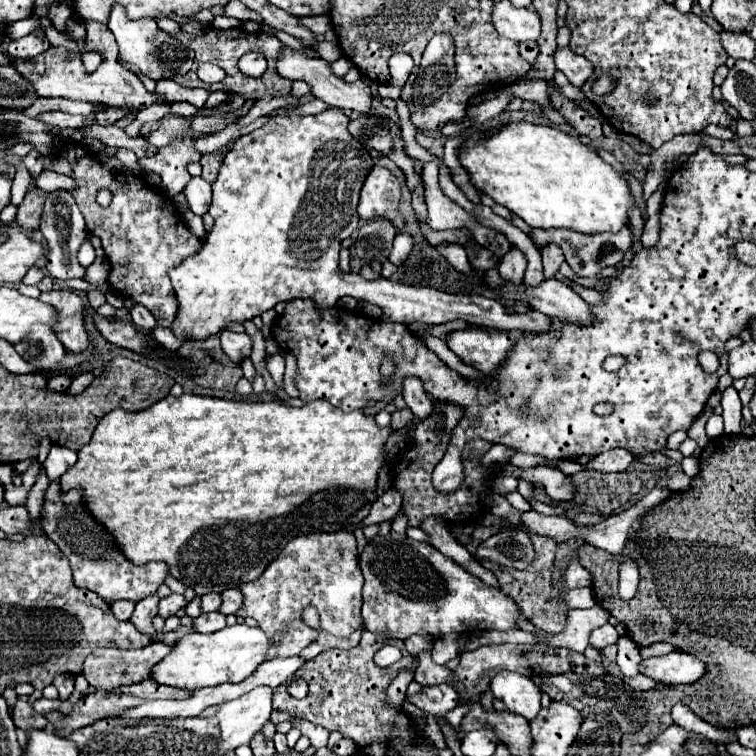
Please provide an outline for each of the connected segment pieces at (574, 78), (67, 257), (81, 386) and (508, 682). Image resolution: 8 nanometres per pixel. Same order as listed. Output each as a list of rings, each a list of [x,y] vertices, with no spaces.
[[[568,47],[556,49],[556,53],[558,53],[556,67],[568,77],[568,81],[574,87],[582,87],[586,83],[586,79],[594,73],[594,67],[584,57],[572,53]]]
[[[56,189],[50,191],[44,203],[44,213],[40,221],[40,231],[44,239],[48,241],[48,255],[46,255],[46,269],[52,277],[56,279],[72,279],[72,277],[84,277],[86,269],[78,263],[76,253],[86,237],[86,223],[84,217],[72,197],[70,191],[66,189]]]
[[[88,371],[88,373],[82,373],[82,375],[78,375],[76,379],[72,379],[72,385],[66,389],[66,393],[68,395],[78,395],[78,393],[82,393],[90,383],[94,381],[94,375]]]
[[[512,671],[498,673],[492,679],[490,689],[492,689],[494,697],[500,699],[508,707],[508,711],[522,715],[528,721],[534,719],[540,711],[538,685],[520,673],[512,673]]]

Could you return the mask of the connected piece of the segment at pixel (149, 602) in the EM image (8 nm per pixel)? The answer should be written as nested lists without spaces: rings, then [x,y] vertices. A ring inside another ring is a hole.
[[[152,593],[148,597],[144,597],[142,601],[136,603],[136,609],[132,613],[132,623],[136,625],[136,629],[140,629],[142,633],[150,635],[154,633],[154,627],[152,627],[152,617],[158,613],[158,593]]]

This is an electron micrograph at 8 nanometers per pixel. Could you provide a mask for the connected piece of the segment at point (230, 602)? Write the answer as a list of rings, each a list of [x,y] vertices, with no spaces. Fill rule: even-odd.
[[[226,589],[226,591],[222,593],[222,597],[224,597],[224,605],[220,607],[220,611],[226,613],[226,615],[236,613],[236,611],[244,605],[244,595],[240,595],[240,593],[242,593],[240,589]]]

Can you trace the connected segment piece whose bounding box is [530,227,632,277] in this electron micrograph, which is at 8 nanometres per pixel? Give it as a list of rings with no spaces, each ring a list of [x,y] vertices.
[[[630,227],[622,229],[620,233],[598,233],[598,235],[580,235],[580,233],[572,233],[572,231],[566,231],[566,229],[550,229],[550,231],[532,229],[530,237],[532,237],[532,241],[538,249],[542,249],[548,243],[556,243],[564,251],[566,263],[572,267],[576,277],[596,277],[596,275],[600,275],[604,267],[618,265],[622,261],[622,257],[632,247]]]

